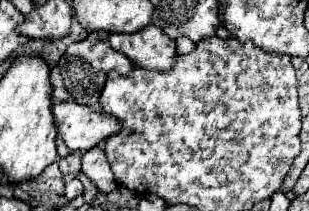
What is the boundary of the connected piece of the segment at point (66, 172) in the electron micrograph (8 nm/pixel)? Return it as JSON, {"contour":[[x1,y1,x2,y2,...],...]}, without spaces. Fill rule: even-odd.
{"contour":[[71,152,67,158,59,160,59,170,63,174,63,180,73,180,81,174,81,156,77,152]]}

